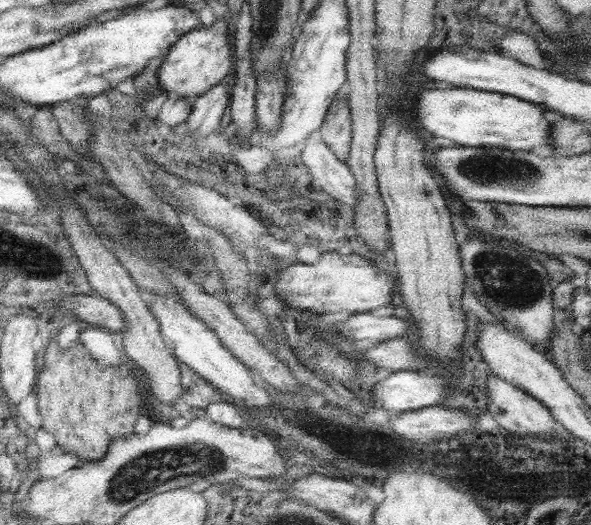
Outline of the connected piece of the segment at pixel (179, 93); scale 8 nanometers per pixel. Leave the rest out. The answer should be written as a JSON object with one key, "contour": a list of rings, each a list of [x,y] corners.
{"contour":[[[225,20],[202,25],[181,35],[164,54],[156,69],[157,83],[169,96],[191,100],[215,86],[233,67],[229,48],[229,30]]]}

